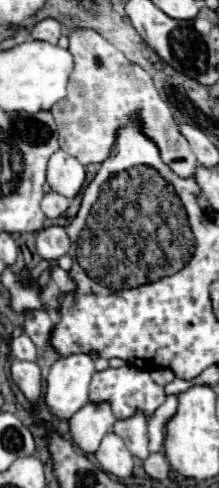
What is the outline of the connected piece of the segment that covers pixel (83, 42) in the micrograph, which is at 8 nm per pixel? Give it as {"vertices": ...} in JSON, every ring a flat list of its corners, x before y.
{"vertices":[[77,28,69,34,69,52,73,54,75,66,67,84,67,98,51,108,61,150,75,156,83,166,101,164,111,152,117,130,131,118,131,114,137,114,145,134,159,146,165,164,169,164,175,174,191,178,195,174,197,158,185,136,181,136,179,124,173,120,169,106,161,100,147,72,131,64,101,34,87,28]]}

